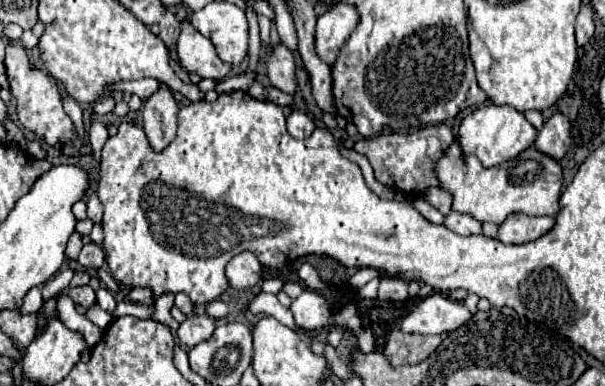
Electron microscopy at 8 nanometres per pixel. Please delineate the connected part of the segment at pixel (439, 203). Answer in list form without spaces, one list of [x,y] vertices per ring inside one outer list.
[[[430,187],[430,189],[426,189],[424,199],[426,199],[432,207],[436,207],[442,215],[448,215],[448,213],[450,213],[450,195],[448,195],[446,191],[442,191],[442,189],[438,189],[438,187]]]

